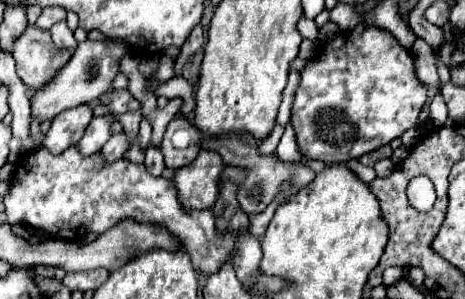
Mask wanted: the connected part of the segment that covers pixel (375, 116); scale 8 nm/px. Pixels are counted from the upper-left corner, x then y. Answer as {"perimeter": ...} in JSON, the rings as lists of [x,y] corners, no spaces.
{"perimeter":[[[358,25],[348,33],[338,33],[332,41],[320,43],[316,57],[300,71],[300,85],[294,93],[290,121],[296,131],[298,151],[304,157],[334,165],[370,153],[416,127],[424,103],[426,87],[416,77],[412,53],[388,31],[374,25]]]}

